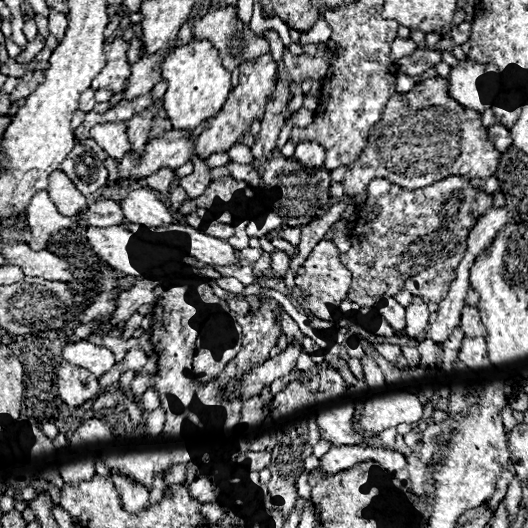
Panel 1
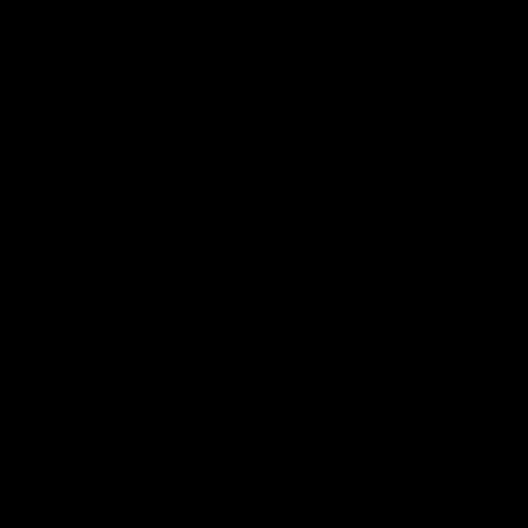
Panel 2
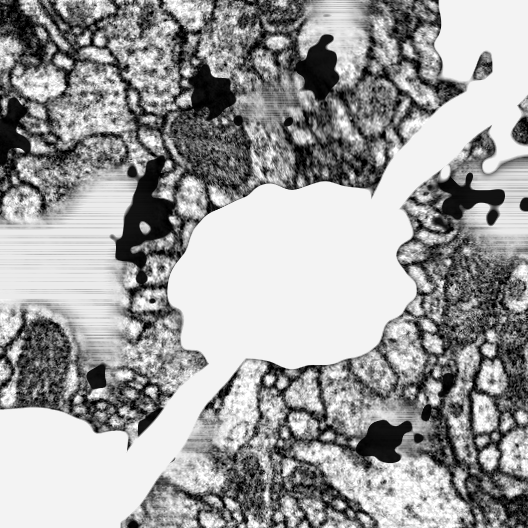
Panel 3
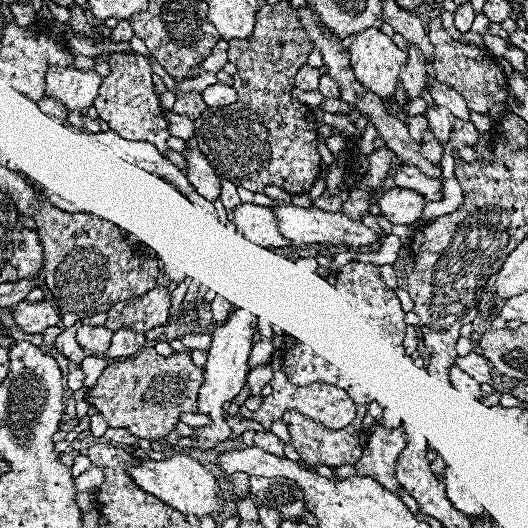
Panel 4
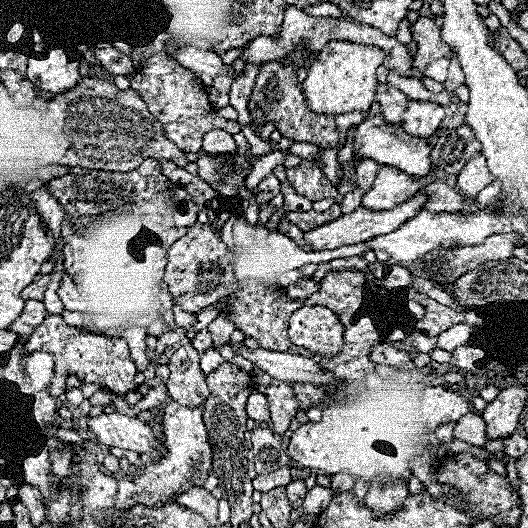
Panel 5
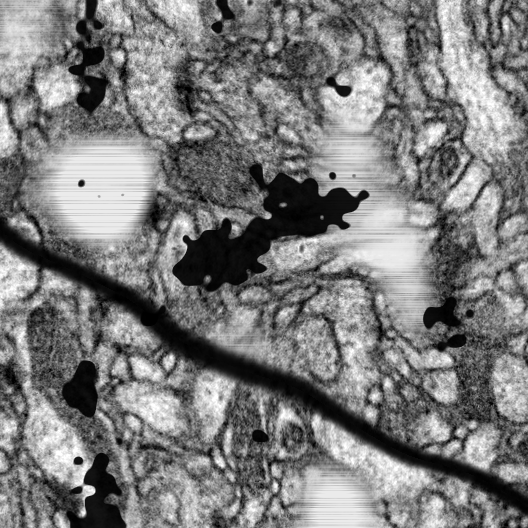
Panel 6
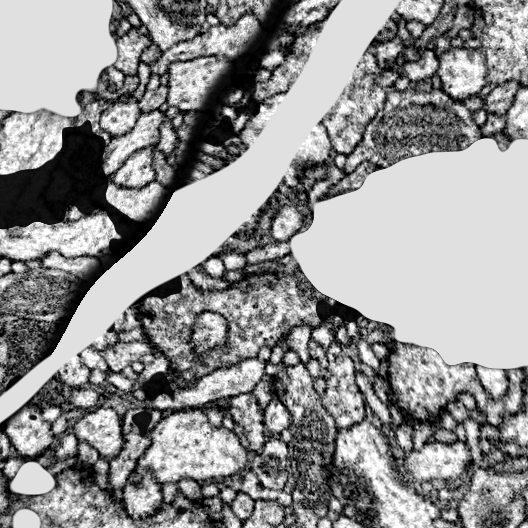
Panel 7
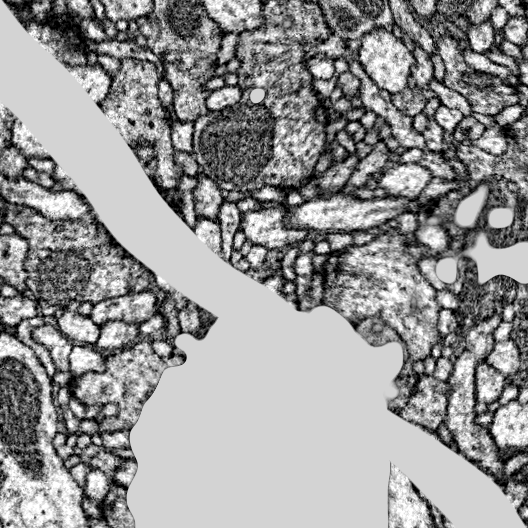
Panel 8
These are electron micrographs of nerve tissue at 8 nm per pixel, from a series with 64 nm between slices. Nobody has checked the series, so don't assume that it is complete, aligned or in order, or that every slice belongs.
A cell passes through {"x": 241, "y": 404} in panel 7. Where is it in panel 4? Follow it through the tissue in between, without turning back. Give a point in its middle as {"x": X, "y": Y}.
{"x": 326, "y": 405}

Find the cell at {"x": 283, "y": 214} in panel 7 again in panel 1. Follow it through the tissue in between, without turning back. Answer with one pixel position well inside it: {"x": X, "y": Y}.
{"x": 278, "y": 263}

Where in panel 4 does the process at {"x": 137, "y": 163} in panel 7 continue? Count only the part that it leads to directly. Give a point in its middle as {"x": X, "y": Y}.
{"x": 402, "y": 206}

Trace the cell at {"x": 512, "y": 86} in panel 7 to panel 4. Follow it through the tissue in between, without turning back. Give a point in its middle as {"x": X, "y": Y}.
{"x": 57, "y": 113}

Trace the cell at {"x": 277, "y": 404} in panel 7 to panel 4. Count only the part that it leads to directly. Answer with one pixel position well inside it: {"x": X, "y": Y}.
{"x": 269, "y": 442}

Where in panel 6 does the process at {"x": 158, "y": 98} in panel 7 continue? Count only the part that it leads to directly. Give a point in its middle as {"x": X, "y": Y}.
{"x": 402, "y": 159}

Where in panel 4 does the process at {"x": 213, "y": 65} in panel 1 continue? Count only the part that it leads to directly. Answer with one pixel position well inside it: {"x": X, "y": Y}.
{"x": 376, "y": 60}

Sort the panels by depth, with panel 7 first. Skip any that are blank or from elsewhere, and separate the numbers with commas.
7, 5, 1, 6, 3, 8, 4

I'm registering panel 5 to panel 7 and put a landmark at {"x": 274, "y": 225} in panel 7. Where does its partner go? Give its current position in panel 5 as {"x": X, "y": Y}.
{"x": 251, "y": 229}

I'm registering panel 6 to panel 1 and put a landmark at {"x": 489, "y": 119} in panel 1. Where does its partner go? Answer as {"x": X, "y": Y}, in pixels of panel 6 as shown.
{"x": 39, "y": 117}

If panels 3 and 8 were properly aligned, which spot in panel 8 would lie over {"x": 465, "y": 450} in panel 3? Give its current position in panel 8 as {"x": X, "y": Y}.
{"x": 460, "y": 418}

